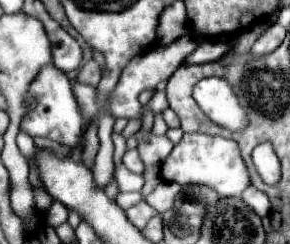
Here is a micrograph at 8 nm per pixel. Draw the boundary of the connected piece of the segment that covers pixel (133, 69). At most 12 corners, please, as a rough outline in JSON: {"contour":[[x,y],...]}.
{"contour":[[195,33],[153,47],[121,73],[109,109],[137,117],[143,89],[169,79],[197,47]]}

